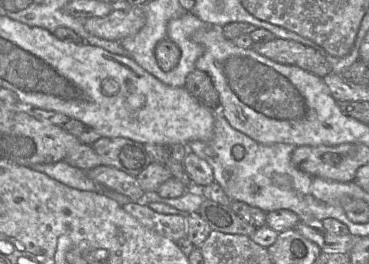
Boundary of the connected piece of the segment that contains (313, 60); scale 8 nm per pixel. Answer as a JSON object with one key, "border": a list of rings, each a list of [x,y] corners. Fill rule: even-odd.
{"border":[[[276,38],[269,42],[254,43],[251,48],[274,62],[297,66],[320,78],[333,72],[332,66],[323,55],[314,48],[293,40]]]}

